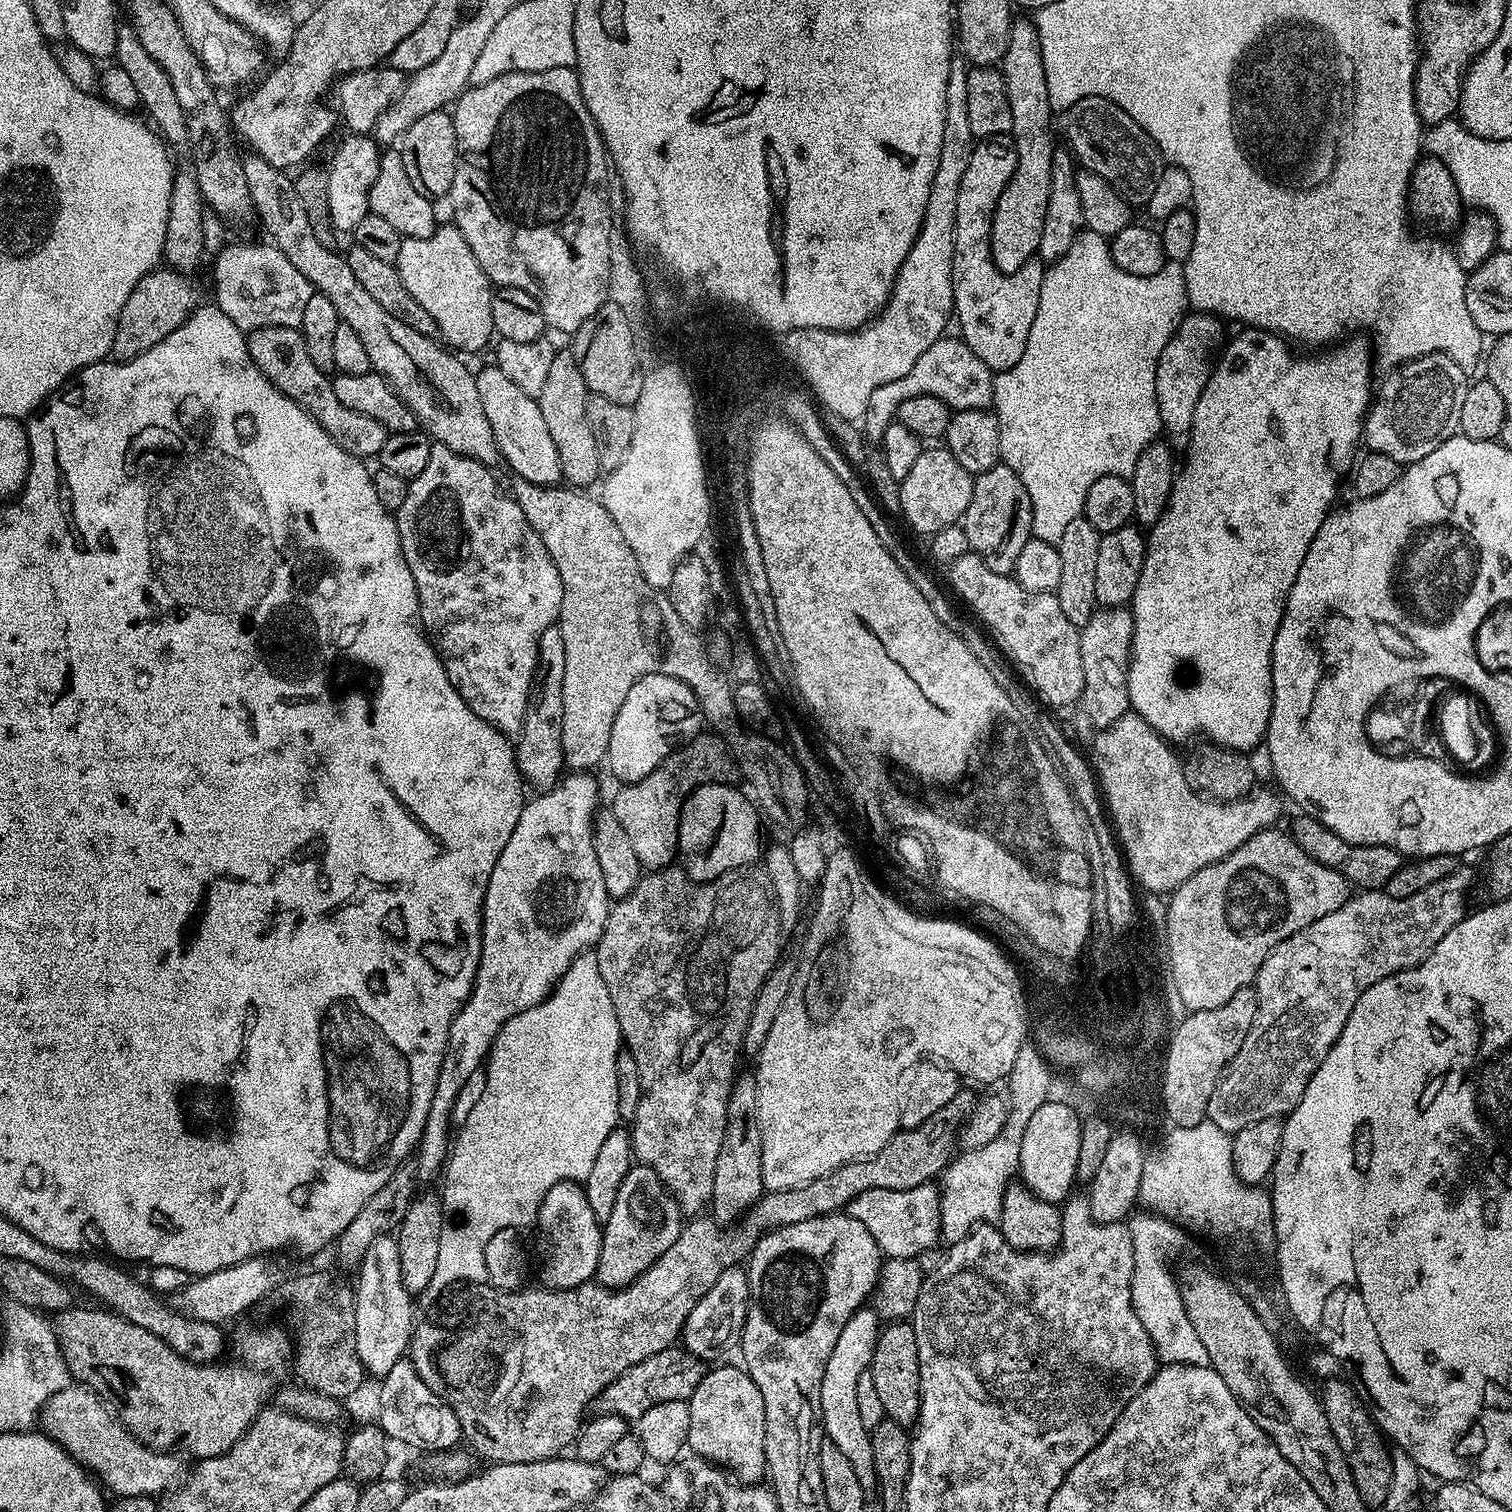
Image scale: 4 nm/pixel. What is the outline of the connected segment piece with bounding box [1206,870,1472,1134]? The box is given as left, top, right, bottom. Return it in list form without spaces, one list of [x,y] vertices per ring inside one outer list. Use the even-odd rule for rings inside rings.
[[[1457,870],[1451,876],[1426,886],[1426,890],[1418,890],[1418,894],[1410,894],[1410,898],[1390,898],[1390,894],[1383,890],[1364,890],[1359,894],[1349,895],[1348,901],[1342,906],[1338,906],[1338,910],[1334,910],[1334,914],[1326,914],[1326,918],[1318,918],[1318,922],[1310,922],[1310,926],[1306,926],[1295,932],[1290,938],[1278,942],[1278,946],[1274,946],[1274,950],[1270,950],[1266,962],[1262,962],[1262,966],[1256,975],[1254,987],[1258,998],[1258,1010],[1254,1014],[1254,1026],[1250,1026],[1250,1034],[1246,1034],[1246,1042],[1242,1042],[1238,1054],[1234,1054],[1232,1061],[1224,1067],[1224,1072],[1220,1075],[1214,1094],[1210,1094],[1207,1123],[1218,1126],[1226,1133],[1234,1134],[1238,1130],[1250,1126],[1250,1122],[1258,1122],[1262,1118],[1284,1118],[1296,1109],[1310,1078],[1318,1070],[1318,1066],[1326,1058],[1326,1054],[1334,1046],[1334,1042],[1338,1042],[1338,1038],[1346,1026],[1346,1018],[1350,1018],[1350,1010],[1354,1010],[1358,998],[1370,986],[1374,986],[1374,982],[1392,976],[1395,972],[1401,972],[1403,968],[1415,968],[1417,964],[1421,964],[1431,954],[1434,946],[1438,946],[1438,942],[1442,942],[1442,938],[1447,932],[1457,922],[1464,919],[1466,915],[1464,899],[1468,896],[1468,887],[1471,884],[1471,874]]]

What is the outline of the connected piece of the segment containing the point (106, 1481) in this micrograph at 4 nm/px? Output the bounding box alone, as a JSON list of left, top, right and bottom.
[38,1388,181,1497]

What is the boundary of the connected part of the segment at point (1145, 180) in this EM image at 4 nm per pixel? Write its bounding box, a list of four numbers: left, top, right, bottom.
[1063,97,1166,205]

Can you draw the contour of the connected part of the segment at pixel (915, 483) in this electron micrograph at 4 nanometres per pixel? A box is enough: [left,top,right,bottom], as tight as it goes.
[898,447,973,534]

